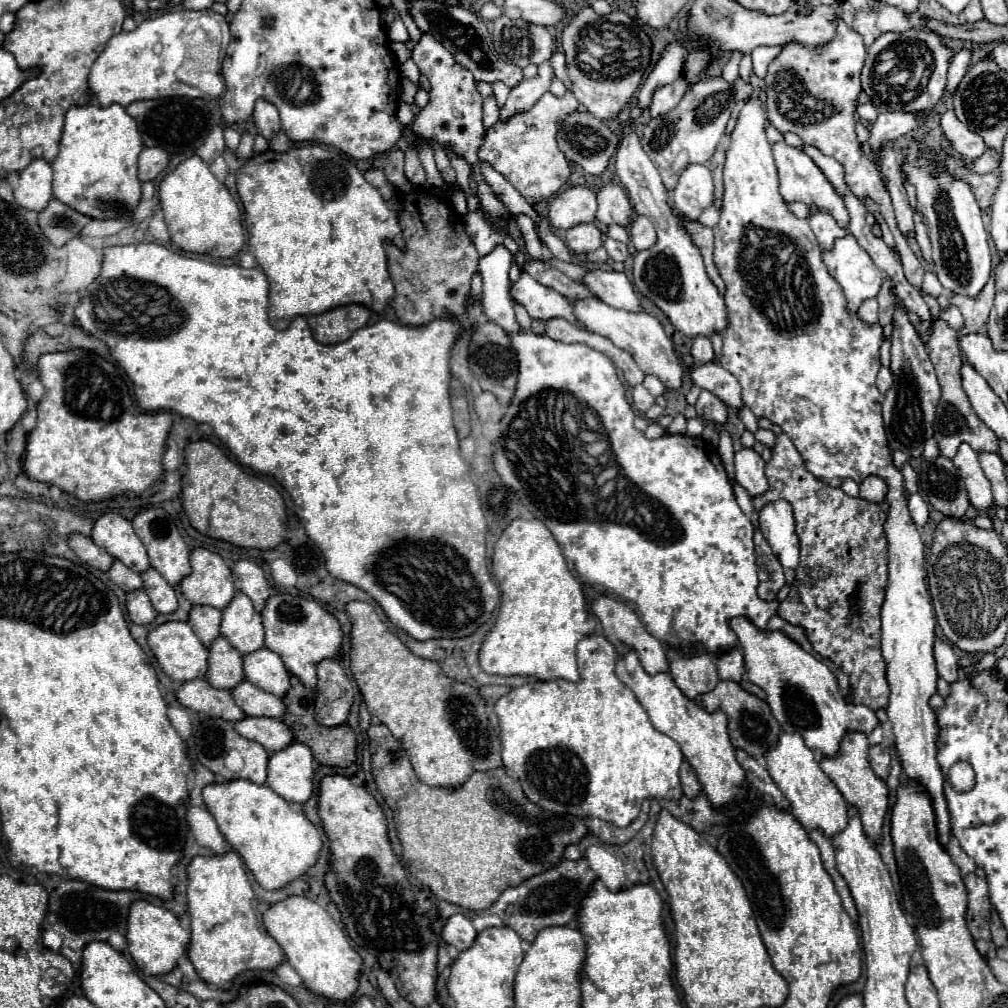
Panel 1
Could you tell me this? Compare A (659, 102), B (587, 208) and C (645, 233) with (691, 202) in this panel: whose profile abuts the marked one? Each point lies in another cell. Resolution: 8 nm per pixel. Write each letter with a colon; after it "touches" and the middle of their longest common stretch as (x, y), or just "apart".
A: apart
B: apart
C: apart

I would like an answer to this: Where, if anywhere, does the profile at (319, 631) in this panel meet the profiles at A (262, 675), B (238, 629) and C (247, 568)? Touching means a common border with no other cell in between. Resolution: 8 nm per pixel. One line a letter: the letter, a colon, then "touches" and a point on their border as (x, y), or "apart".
A: touches (280, 659)
B: touches (263, 629)
C: touches (266, 602)

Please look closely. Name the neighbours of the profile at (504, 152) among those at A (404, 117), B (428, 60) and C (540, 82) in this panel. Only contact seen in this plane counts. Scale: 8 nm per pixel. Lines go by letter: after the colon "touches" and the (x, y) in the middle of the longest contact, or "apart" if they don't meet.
A: apart
B: touches (480, 146)
C: touches (524, 111)

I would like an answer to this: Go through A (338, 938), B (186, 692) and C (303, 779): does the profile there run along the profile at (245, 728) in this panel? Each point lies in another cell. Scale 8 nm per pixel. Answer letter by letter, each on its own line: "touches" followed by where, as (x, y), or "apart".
A: apart
B: touches (239, 719)
C: touches (282, 749)

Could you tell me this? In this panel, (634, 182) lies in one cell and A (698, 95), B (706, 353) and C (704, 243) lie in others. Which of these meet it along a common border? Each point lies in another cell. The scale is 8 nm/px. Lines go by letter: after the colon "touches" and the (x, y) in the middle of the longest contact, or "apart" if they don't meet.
A: touches (653, 163)
B: touches (701, 334)
C: touches (701, 256)

